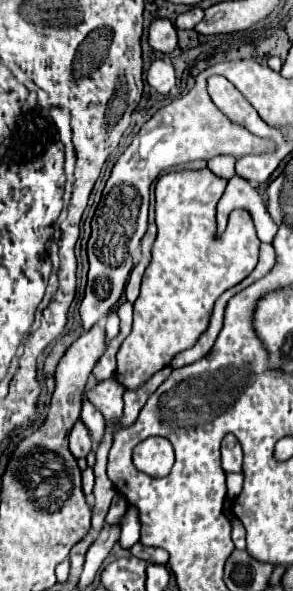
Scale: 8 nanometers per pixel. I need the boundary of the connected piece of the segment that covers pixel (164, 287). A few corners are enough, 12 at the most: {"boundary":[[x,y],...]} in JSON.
{"boundary":[[226,179],[156,183],[158,237],[116,379],[138,389],[206,331],[250,275],[244,209],[216,231]]}

